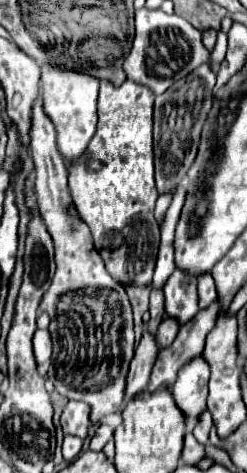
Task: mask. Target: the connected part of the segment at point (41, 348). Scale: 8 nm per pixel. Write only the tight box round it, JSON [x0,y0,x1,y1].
[34,330,52,374]

